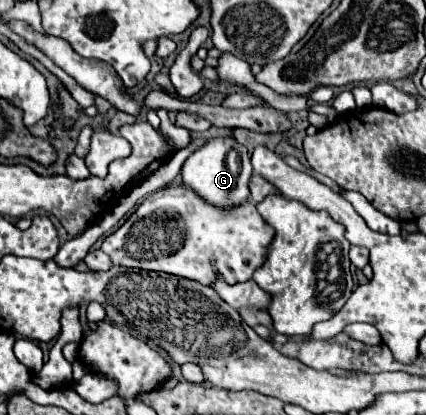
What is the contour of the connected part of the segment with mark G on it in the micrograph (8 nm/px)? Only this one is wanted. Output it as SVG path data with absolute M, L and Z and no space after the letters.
M212 137L204 147L192 153L182 165L182 183L188 185L198 197L218 209L232 209L246 201L250 201L250 179L252 165L248 157L248 149L236 143L232 137Z

